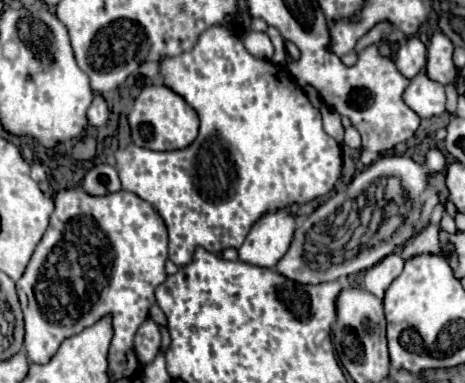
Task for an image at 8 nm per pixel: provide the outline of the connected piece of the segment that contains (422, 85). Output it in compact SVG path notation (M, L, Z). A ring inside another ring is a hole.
M424 72L416 74L410 80L402 98L420 118L440 116L444 112L444 104L446 104L444 86L438 82L432 82Z

